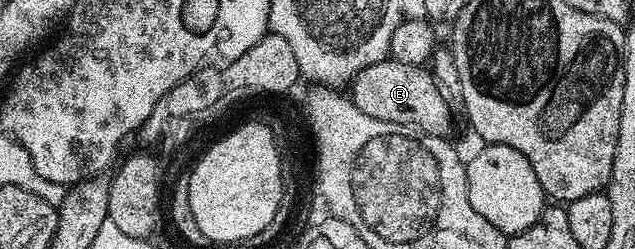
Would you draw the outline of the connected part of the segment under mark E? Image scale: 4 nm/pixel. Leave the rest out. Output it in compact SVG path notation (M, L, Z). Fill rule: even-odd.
M387 58L360 70L349 88L348 95L355 106L372 118L380 118L380 122L407 124L409 128L441 137L445 137L446 131L454 124L450 117L450 104L446 101L447 93L435 80L429 67Z

